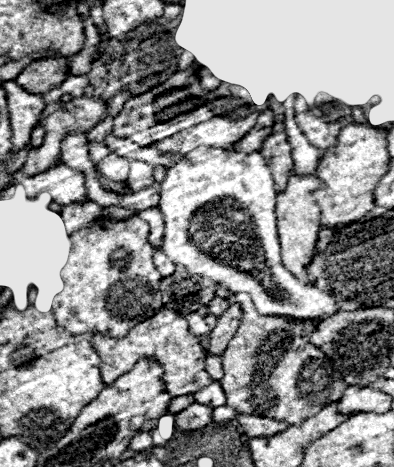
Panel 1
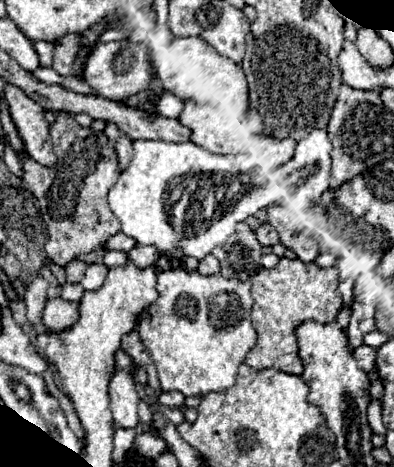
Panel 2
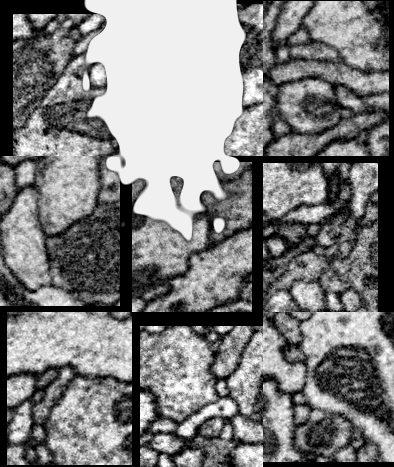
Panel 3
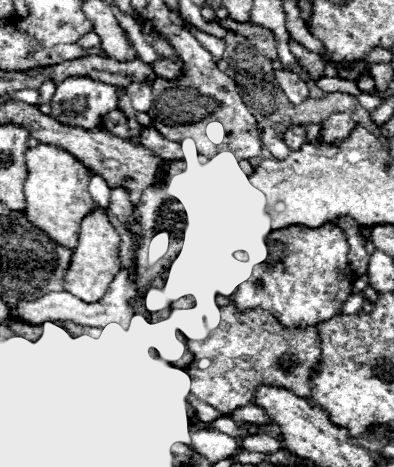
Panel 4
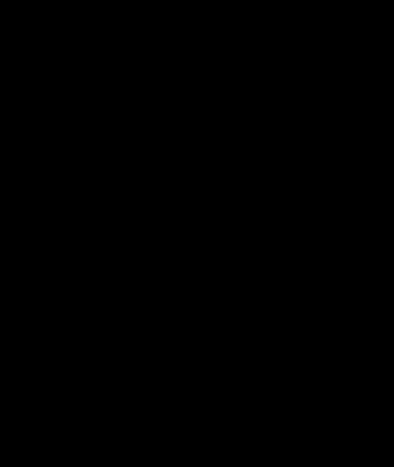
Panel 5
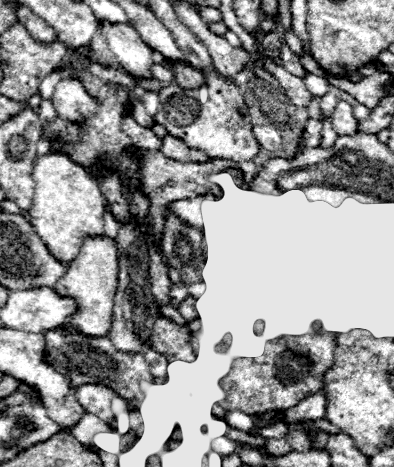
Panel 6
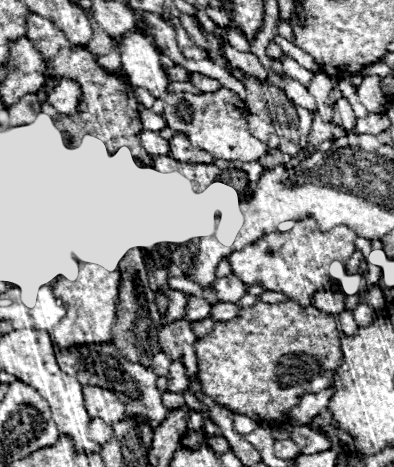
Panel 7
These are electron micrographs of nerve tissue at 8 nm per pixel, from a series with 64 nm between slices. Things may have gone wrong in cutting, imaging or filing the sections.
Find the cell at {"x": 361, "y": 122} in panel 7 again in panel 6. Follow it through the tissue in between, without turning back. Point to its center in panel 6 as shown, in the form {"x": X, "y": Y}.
{"x": 381, "y": 117}

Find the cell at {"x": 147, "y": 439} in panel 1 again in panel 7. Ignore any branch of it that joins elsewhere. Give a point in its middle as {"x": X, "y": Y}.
{"x": 285, "y": 449}

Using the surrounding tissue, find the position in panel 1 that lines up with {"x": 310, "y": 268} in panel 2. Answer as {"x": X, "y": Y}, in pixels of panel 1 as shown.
{"x": 201, "y": 359}

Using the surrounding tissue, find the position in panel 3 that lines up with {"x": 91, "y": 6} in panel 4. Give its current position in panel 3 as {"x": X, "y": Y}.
{"x": 297, "y": 6}

